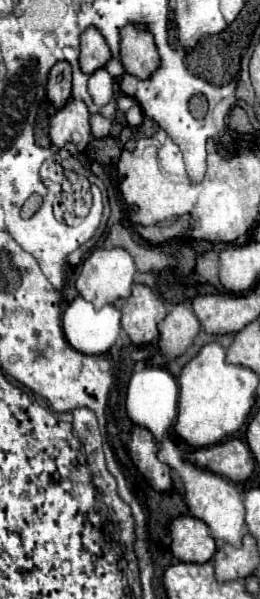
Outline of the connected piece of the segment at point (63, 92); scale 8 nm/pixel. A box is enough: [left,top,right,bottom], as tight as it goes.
[48,62,72,108]

